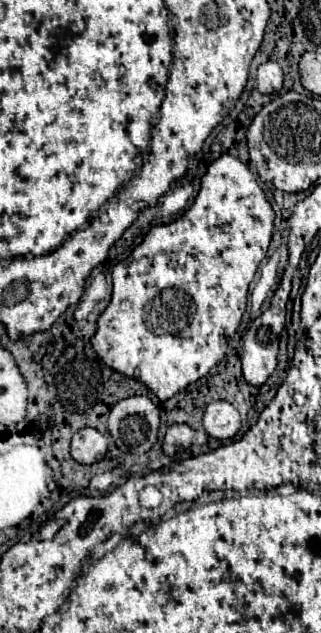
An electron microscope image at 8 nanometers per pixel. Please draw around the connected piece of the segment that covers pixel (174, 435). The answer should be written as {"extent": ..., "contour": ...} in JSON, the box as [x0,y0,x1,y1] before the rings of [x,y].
{"extent":[164,423,194,455],"contour":[[[180,423],[180,425],[172,425],[164,437],[164,453],[166,455],[174,455],[178,451],[184,451],[192,445],[192,439],[194,439],[194,431],[192,427],[188,427],[186,423]]]}

